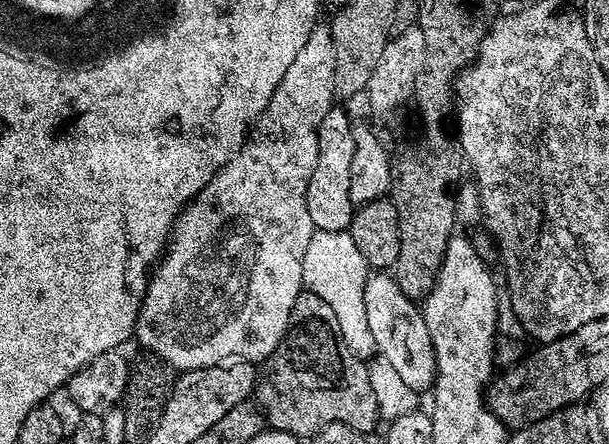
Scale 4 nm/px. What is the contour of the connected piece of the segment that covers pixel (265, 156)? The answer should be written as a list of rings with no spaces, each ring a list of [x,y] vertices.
[[[315,24],[310,33],[310,39],[296,52],[296,60],[284,72],[284,80],[272,92],[272,100],[264,108],[264,112],[257,118],[246,136],[246,142],[241,150],[230,159],[224,169],[217,170],[204,184],[204,188],[196,195],[194,201],[182,207],[178,218],[174,222],[174,229],[170,232],[170,240],[166,243],[165,251],[158,259],[149,275],[146,291],[142,297],[142,306],[138,310],[138,319],[134,325],[133,337],[143,347],[143,351],[160,356],[175,371],[199,370],[200,368],[212,368],[227,364],[261,364],[272,351],[280,344],[280,340],[286,335],[286,329],[290,326],[292,308],[296,304],[299,294],[303,293],[302,273],[304,272],[304,252],[308,252],[308,240],[312,240],[315,228],[312,224],[312,216],[308,216],[308,180],[312,180],[312,168],[316,168],[316,156],[318,155],[318,129],[320,120],[328,116],[331,106],[335,105],[334,73],[336,72],[336,48],[332,45],[332,32],[329,25]]]

